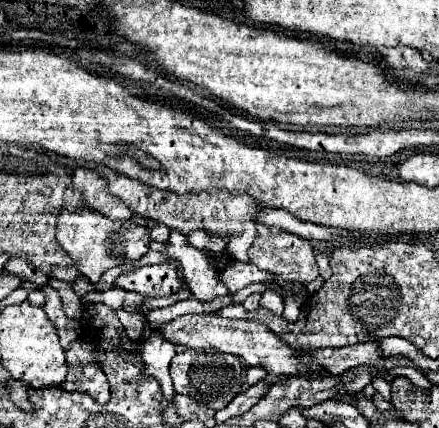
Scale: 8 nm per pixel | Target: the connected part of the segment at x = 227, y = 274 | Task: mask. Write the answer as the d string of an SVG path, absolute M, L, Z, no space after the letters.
M232 261L224 269L224 273L220 273L220 279L228 287L230 293L236 293L236 291L244 289L250 283L260 283L270 280L292 292L298 292L304 288L300 283L286 282L276 276L276 273L264 271L264 269L260 269L260 267L252 265L252 263L238 263L238 261Z

